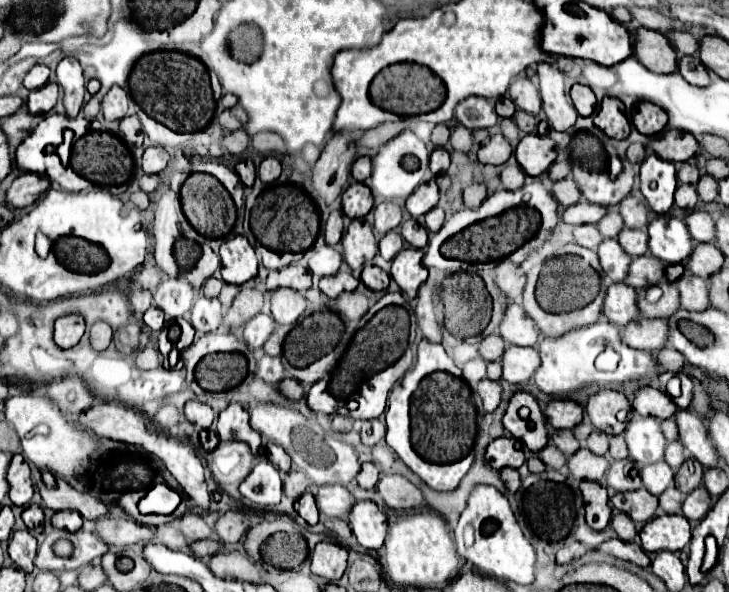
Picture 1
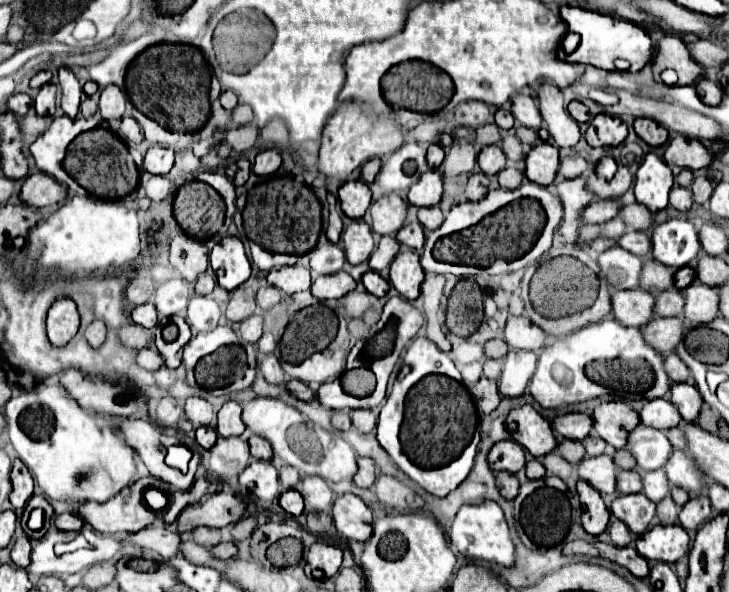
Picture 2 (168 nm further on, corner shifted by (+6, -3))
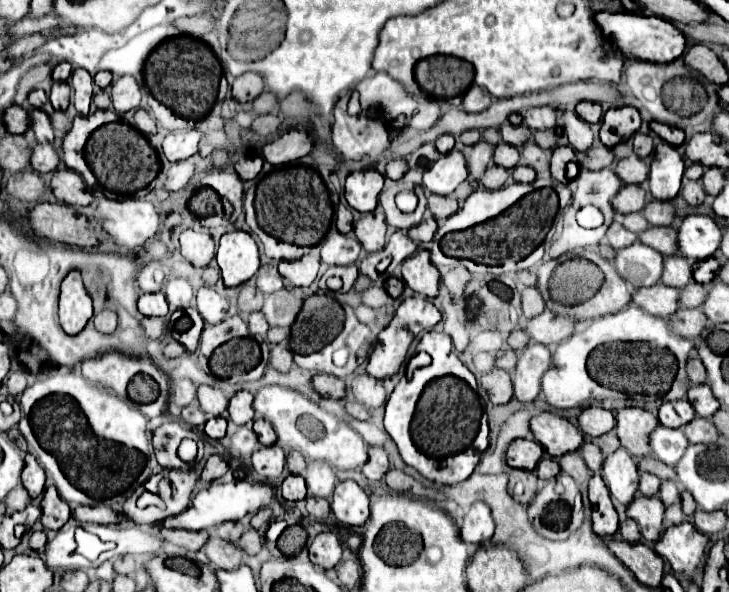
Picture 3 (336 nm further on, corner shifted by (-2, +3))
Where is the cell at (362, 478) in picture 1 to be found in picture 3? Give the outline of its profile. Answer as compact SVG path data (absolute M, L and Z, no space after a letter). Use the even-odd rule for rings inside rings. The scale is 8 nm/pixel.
M369 448L369 460L363 466L363 474L369 480L384 480L385 474L389 470L389 460L387 460L387 452L383 448Z

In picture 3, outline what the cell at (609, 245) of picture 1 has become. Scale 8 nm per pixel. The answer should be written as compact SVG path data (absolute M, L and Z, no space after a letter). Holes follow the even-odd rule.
M635 242L633 246L617 252L615 266L631 286L653 286L661 280L663 254L643 242Z

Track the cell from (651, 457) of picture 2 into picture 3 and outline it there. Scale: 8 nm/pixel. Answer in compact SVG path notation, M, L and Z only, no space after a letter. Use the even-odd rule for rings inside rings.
M661 424L651 434L651 456L663 460L665 464L675 466L681 456L685 454L689 446L689 440L683 432L683 428L663 428Z

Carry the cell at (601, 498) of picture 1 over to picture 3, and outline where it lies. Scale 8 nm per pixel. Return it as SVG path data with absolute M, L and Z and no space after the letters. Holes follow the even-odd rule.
M595 474L591 478L589 484L589 502L593 506L593 532L601 538L611 538L615 536L617 528L619 528L619 520L617 520L617 512L611 504L609 492L607 492L607 484L603 482L603 478L599 474Z

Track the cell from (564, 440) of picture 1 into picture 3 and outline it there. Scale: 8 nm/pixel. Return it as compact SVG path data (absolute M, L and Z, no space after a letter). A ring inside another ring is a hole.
M585 442L583 444L583 448L579 450L579 454L583 456L583 460L587 462L587 466L589 466L589 470L593 470L593 472L599 472L601 468L603 468L603 454L601 454L601 450L599 450L599 446L595 446L593 442Z

